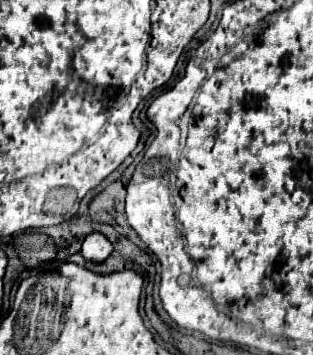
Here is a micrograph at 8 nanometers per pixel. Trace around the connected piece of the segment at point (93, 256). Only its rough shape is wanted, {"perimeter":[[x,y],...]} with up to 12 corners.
{"perimeter":[[89,234],[83,242],[81,256],[101,264],[113,252],[103,234]]}

